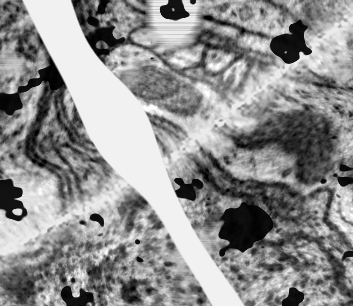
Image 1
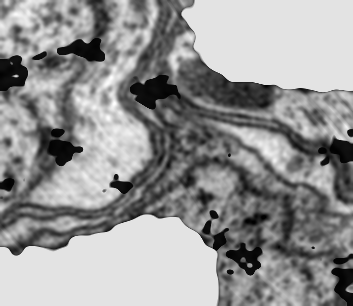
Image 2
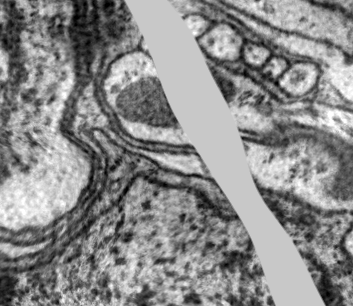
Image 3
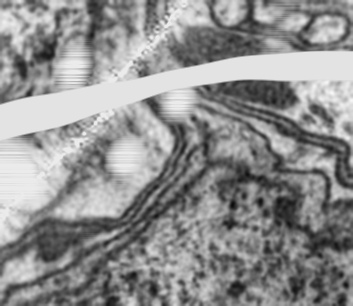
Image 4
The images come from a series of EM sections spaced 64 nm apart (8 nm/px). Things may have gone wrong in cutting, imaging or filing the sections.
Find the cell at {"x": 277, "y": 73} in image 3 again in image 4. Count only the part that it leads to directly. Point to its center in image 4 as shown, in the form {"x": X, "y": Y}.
{"x": 297, "y": 21}

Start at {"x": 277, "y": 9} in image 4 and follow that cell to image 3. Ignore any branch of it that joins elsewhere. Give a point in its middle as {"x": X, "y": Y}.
{"x": 256, "y": 55}

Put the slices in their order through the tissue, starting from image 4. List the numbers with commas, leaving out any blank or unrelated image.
4, 2, 1, 3

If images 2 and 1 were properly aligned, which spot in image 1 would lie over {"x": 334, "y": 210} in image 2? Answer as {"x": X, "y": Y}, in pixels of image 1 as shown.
{"x": 293, "y": 199}

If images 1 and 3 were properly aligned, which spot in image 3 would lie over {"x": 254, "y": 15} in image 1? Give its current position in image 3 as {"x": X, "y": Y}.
{"x": 290, "y": 16}

